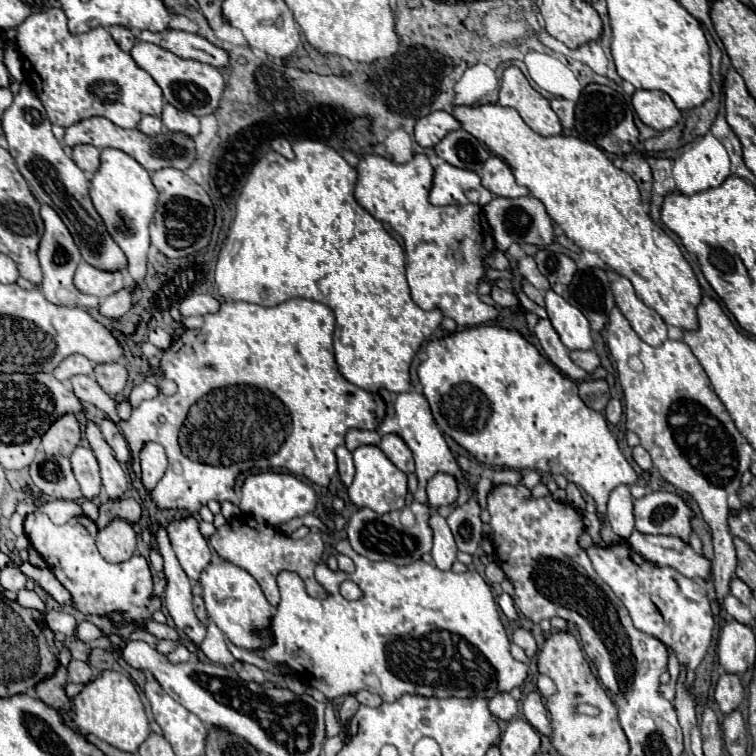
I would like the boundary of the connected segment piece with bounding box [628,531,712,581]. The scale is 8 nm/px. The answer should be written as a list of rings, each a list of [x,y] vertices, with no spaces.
[[[634,531],[628,539],[628,545],[644,555],[654,565],[672,567],[688,579],[708,579],[712,573],[712,563],[694,553],[690,543],[684,543],[680,537],[672,535],[644,535]]]

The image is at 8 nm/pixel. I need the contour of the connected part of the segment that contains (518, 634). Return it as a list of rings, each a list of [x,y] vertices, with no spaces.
[[[518,627],[518,629],[514,629],[514,639],[512,639],[530,659],[536,655],[536,651],[538,651],[538,647],[536,647],[536,641],[534,641],[534,637],[526,631],[526,629],[522,629],[522,627]]]

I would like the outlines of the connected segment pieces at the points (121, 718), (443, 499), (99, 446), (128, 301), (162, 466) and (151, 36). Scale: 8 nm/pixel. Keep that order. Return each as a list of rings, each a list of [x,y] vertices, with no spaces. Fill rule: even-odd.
[[[106,671],[102,677],[88,683],[74,699],[74,710],[63,716],[65,722],[72,729],[80,729],[84,733],[92,733],[98,739],[110,743],[112,747],[128,753],[136,753],[138,747],[150,735],[150,723],[140,701],[138,691],[134,689],[132,681],[116,671]]]
[[[438,473],[428,481],[428,503],[432,507],[442,507],[442,505],[452,505],[458,497],[458,485],[452,475]]]
[[[88,423],[86,427],[86,439],[90,441],[90,447],[96,453],[96,459],[100,463],[100,475],[102,475],[102,485],[106,495],[116,501],[122,499],[128,491],[128,481],[126,481],[126,473],[122,469],[122,465],[114,459],[112,449],[108,447],[108,443],[104,441],[98,425]]]
[[[118,291],[118,293],[110,295],[110,297],[106,297],[106,299],[102,301],[102,305],[100,305],[98,311],[100,311],[100,315],[116,321],[116,319],[120,319],[122,315],[128,313],[130,305],[132,305],[132,293],[128,293],[128,291]]]
[[[148,443],[142,447],[140,451],[140,469],[142,469],[142,485],[146,489],[146,493],[150,493],[156,483],[162,479],[164,471],[168,467],[168,461],[166,461],[166,453],[164,453],[164,447],[162,445],[156,445],[156,443]]]
[[[164,29],[160,33],[140,31],[138,41],[154,43],[154,45],[158,45],[158,47],[162,47],[182,59],[202,61],[202,63],[208,63],[218,69],[228,65],[226,51],[212,45],[210,41],[206,41],[204,37],[200,37],[196,33],[186,33],[186,31],[176,31],[176,29]]]

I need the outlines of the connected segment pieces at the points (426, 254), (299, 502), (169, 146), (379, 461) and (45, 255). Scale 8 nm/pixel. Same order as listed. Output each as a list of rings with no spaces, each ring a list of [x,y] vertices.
[[[418,153],[408,163],[394,163],[392,159],[380,155],[362,155],[358,165],[356,181],[356,201],[362,205],[374,219],[388,223],[402,239],[406,251],[406,277],[412,289],[412,299],[422,309],[440,309],[446,317],[454,319],[458,327],[476,327],[496,319],[498,311],[480,301],[476,289],[482,279],[484,259],[494,251],[492,229],[484,219],[482,207],[476,203],[452,205],[452,207],[434,207],[428,201],[428,191],[432,187],[434,169],[426,155]]]
[[[258,473],[246,477],[242,485],[242,499],[240,499],[240,511],[252,515],[262,525],[280,525],[288,523],[294,517],[304,517],[316,509],[318,497],[314,489],[300,481],[298,477],[290,473]]]
[[[90,117],[90,119],[84,119],[84,121],[68,127],[66,135],[64,135],[64,145],[70,147],[70,149],[76,147],[76,145],[94,145],[98,149],[114,147],[114,149],[120,149],[120,151],[128,153],[130,157],[134,157],[148,171],[158,171],[158,169],[164,169],[164,167],[174,167],[174,169],[184,171],[194,163],[194,141],[188,135],[170,133],[170,135],[146,137],[138,129],[116,127],[112,121],[108,121],[104,117]]]
[[[374,445],[358,447],[354,453],[354,467],[356,475],[352,485],[348,487],[348,497],[356,507],[370,507],[378,515],[384,515],[388,511],[396,511],[404,507],[406,497],[406,475]]]
[[[40,203],[40,217],[44,221],[44,235],[40,239],[40,247],[38,247],[38,259],[42,265],[42,273],[44,273],[44,281],[42,281],[42,293],[44,297],[54,303],[54,305],[66,305],[66,307],[98,307],[100,301],[92,295],[84,295],[80,293],[72,279],[74,279],[74,271],[78,267],[78,263],[82,261],[80,251],[68,231],[68,227],[64,225],[64,221],[56,215],[56,211],[44,203]]]

